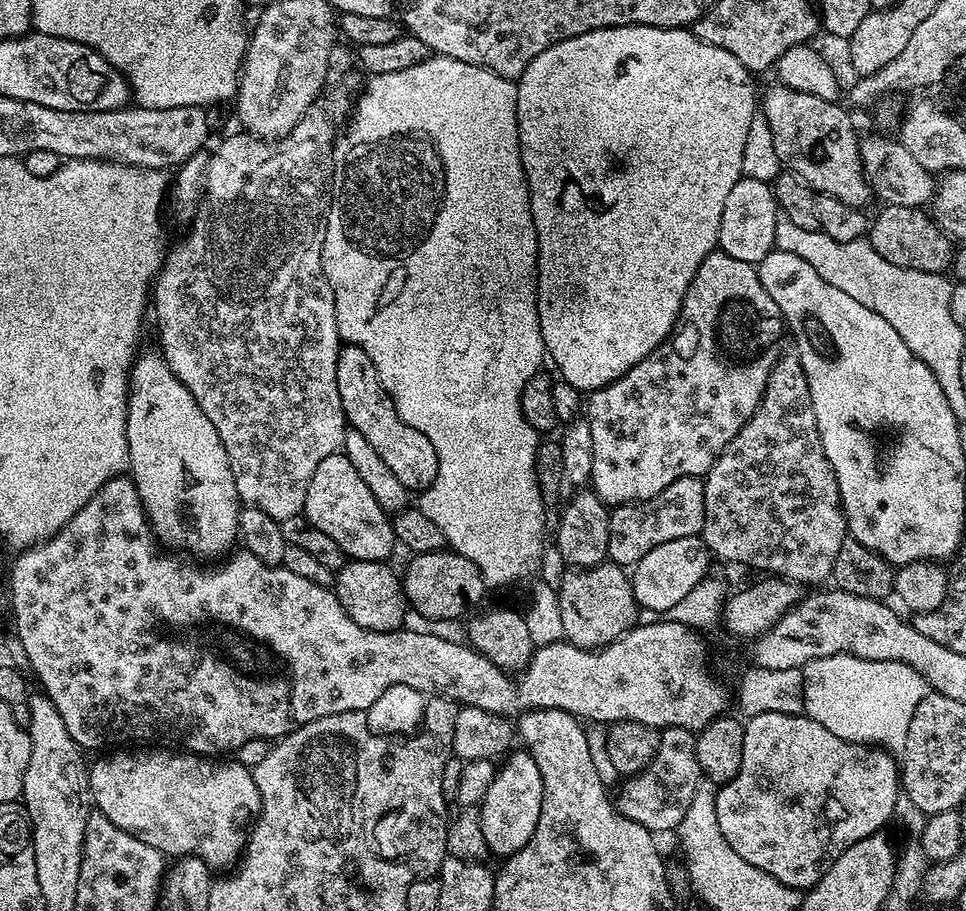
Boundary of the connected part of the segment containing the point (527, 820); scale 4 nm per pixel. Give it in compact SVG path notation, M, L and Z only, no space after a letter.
M526 750L519 751L513 751L503 761L504 768L502 764L478 805L482 835L486 838L486 846L493 857L507 858L522 850L522 846L530 842L534 826L538 826L538 814L542 814L542 774L532 755Z

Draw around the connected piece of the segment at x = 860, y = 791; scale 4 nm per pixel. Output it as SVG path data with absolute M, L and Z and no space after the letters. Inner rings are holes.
M764 712L746 720L744 741L742 742L742 766L730 783L719 785L716 793L718 826L722 826L722 834L726 838L726 842L730 842L734 854L746 858L746 862L750 862L750 866L758 866L758 870L778 878L778 882L782 882L786 886L807 890L813 888L821 880L824 872L841 852L846 851L851 844L856 844L862 838L877 835L883 829L880 827L896 812L896 801L901 792L902 785L898 775L897 761L883 748L867 744L851 744L848 740L830 734L830 730L826 730L826 726L814 722L803 714Z

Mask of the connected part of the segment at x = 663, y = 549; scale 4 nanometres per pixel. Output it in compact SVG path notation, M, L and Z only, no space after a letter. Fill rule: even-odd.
M700 536L674 538L674 542L662 542L662 546L654 546L654 550L650 550L650 554L638 561L630 572L632 593L637 605L641 609L649 608L652 614L670 609L709 575L708 560L710 553Z

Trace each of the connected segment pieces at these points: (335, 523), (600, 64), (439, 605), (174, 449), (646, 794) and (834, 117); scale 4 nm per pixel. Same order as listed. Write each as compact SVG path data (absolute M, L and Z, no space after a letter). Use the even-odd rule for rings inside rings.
M343 454L322 458L318 470L314 470L308 483L302 514L314 526L318 526L322 534L334 538L345 557L353 560L387 561L392 547L397 547L398 544L396 535L392 532L389 513L378 506L374 494L370 494L370 486L362 482L362 478L354 471L350 458Z
M626 26L603 28L575 36L550 46L518 78L516 84L516 134L518 155L524 163L528 201L532 207L532 226L538 242L534 261L534 291L540 315L540 339L544 341L547 359L556 363L559 379L591 394L622 378L642 358L646 358L672 333L680 316L686 290L698 274L698 266L711 252L717 251L722 226L722 210L730 190L744 176L742 150L746 150L746 134L750 122L758 115L758 92L753 73L748 71L730 50L702 42L688 28L655 28Z
M445 550L442 552L422 552L411 557L404 576L402 572L402 587L404 599L420 616L428 620L456 620L471 604L476 604L484 596L486 581L481 565L470 562L467 556L461 556L459 551Z
M141 351L133 363L126 434L130 479L136 485L153 536L161 545L193 552L188 554L196 558L223 557L233 547L231 544L237 543L239 533L242 504L234 486L234 470L218 430L194 402L194 394L176 380L159 351Z
M665 728L660 733L660 745L646 770L631 777L628 784L628 800L632 805L623 809L626 818L646 826L653 834L679 829L686 810L698 790L702 773L696 753L697 733L685 728Z
M772 86L772 89L762 96L762 115L772 131L774 150L781 165L795 173L816 194L838 198L838 202L846 202L846 206L864 208L867 200L873 199L873 188L868 183L863 162L860 160L861 137L856 136L856 128L852 125L847 110L839 108L840 106L835 100L814 98L814 94L802 94L793 88L779 86Z

